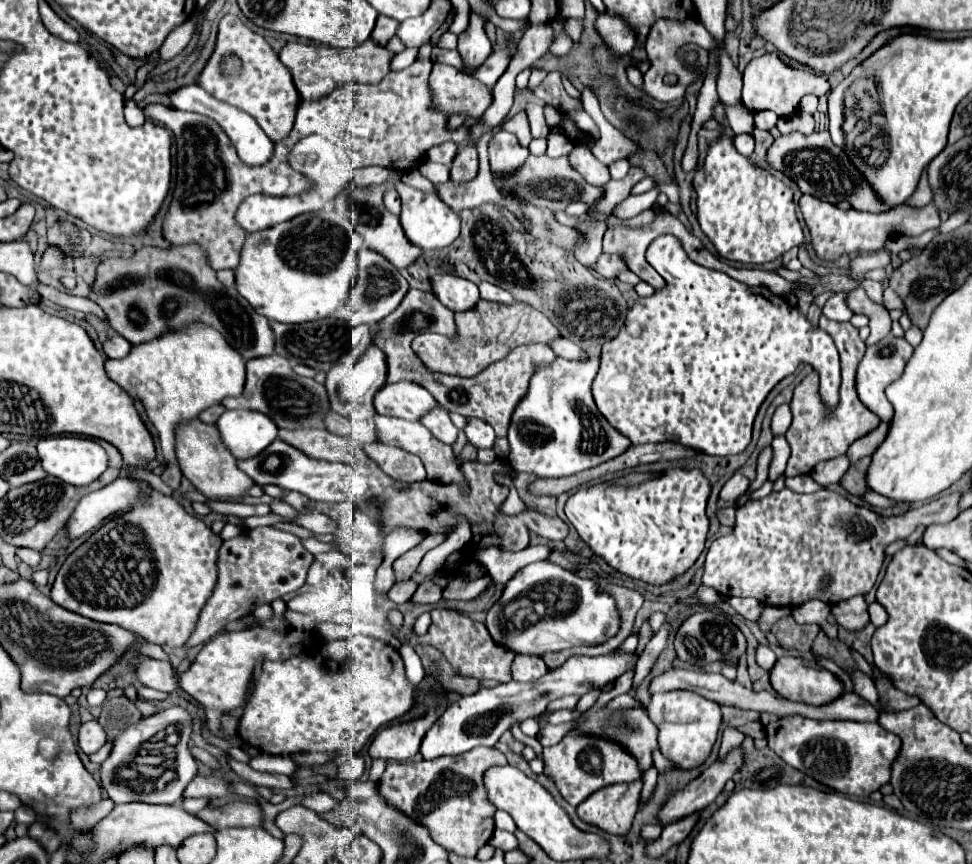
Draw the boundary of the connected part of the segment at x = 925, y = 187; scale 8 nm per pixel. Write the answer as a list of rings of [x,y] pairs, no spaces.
[[[928,170],[922,172],[922,178],[920,178],[920,184],[918,184],[916,192],[904,202],[906,206],[910,206],[910,208],[924,208],[924,206],[928,206],[932,202],[932,188],[928,184],[928,174],[926,172]]]

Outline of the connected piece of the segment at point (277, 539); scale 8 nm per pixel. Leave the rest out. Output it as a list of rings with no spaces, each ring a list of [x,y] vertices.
[[[270,526],[242,530],[242,534],[238,534],[236,538],[222,542],[218,554],[218,582],[214,594],[204,604],[196,628],[192,630],[184,648],[208,642],[212,636],[222,632],[228,622],[252,614],[258,604],[270,604],[272,600],[302,588],[312,560],[314,556],[302,546],[300,538],[290,532],[274,530]]]

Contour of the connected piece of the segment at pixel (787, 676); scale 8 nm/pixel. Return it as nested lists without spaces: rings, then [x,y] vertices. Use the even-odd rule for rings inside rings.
[[[792,656],[776,660],[770,670],[770,684],[778,696],[806,704],[826,704],[842,694],[842,684],[832,672],[816,666],[814,660]]]

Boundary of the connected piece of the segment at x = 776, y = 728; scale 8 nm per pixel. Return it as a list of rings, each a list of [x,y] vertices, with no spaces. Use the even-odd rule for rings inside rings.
[[[786,716],[766,726],[768,746],[792,768],[812,776],[820,784],[850,796],[870,796],[890,782],[892,762],[900,754],[902,742],[878,722],[854,720],[808,720]]]

